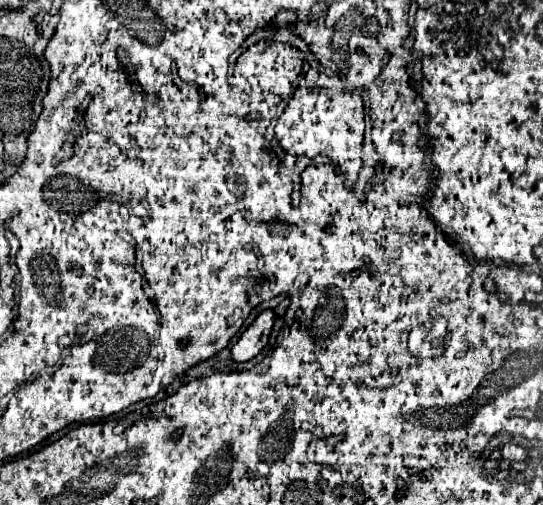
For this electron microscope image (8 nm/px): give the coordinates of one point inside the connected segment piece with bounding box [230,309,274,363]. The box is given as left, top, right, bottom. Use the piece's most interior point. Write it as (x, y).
(253, 340)

